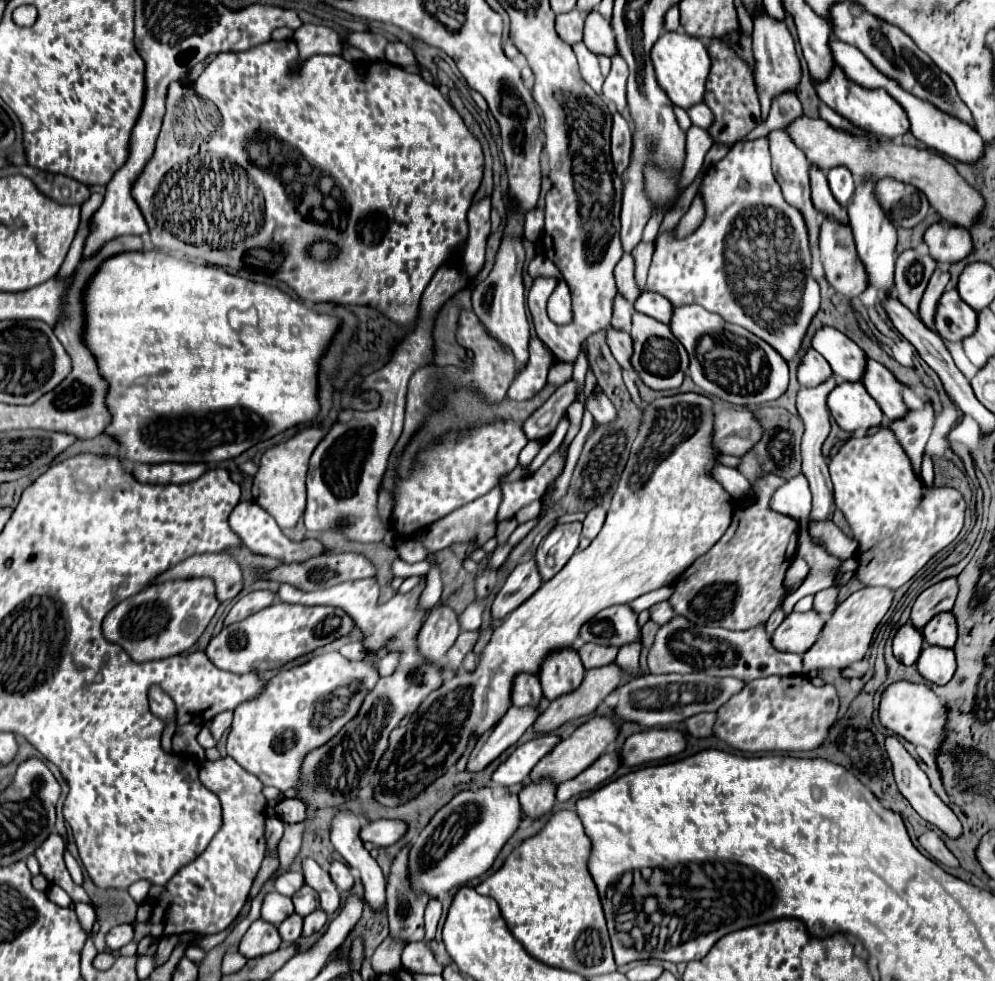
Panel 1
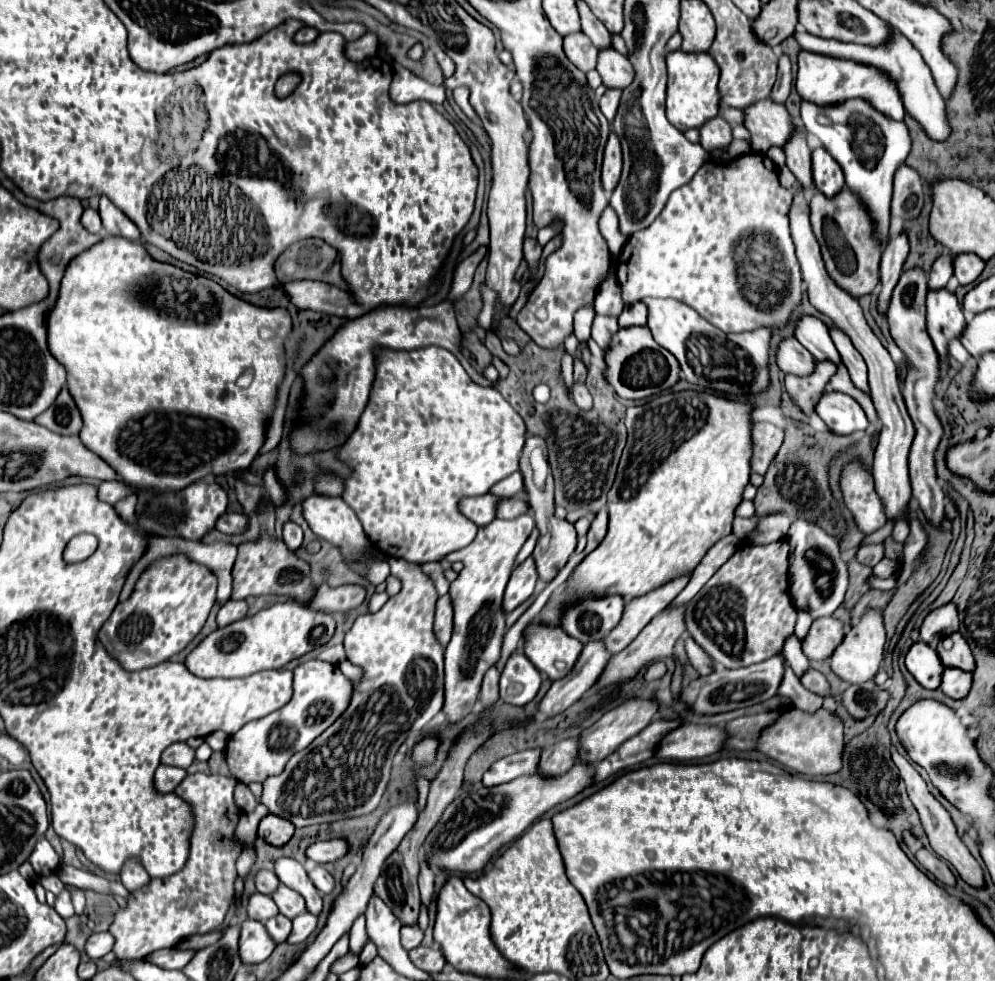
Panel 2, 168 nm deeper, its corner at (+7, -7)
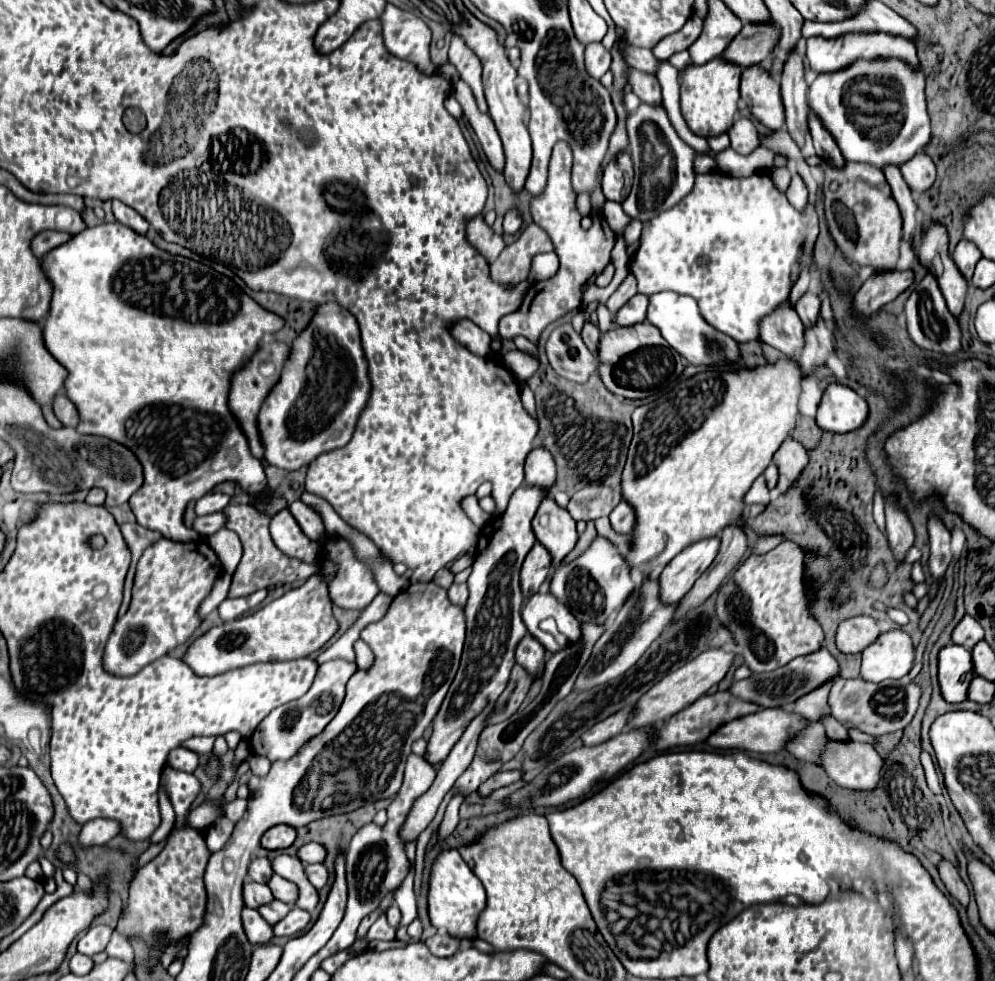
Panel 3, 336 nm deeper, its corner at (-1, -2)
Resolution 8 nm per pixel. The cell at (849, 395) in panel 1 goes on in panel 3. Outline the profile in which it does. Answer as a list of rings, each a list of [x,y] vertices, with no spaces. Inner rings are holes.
[[[832,383],[818,405],[816,423],[824,431],[848,433],[866,423],[868,403],[854,389]]]

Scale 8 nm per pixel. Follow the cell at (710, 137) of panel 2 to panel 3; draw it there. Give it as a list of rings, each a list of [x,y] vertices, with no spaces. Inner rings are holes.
[[[740,117],[732,123],[732,127],[728,129],[728,137],[730,137],[730,147],[742,155],[754,151],[760,145],[758,131],[754,123],[746,117]]]

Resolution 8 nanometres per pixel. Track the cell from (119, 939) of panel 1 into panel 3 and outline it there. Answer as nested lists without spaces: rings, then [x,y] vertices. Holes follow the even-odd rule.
[[[96,925],[92,927],[80,941],[78,941],[78,953],[84,953],[84,955],[96,955],[100,951],[106,949],[110,937],[112,937],[114,929],[110,929],[108,925]]]

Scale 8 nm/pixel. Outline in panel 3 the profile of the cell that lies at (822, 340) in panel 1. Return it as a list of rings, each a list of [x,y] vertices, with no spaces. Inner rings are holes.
[[[814,293],[802,295],[802,299],[796,303],[796,313],[806,327],[814,325],[814,321],[818,321],[820,315],[820,299]]]

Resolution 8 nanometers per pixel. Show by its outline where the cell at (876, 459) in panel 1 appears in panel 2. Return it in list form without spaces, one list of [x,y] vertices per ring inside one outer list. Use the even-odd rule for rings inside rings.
[[[850,462],[844,466],[842,494],[862,532],[872,534],[886,524],[882,502],[874,490],[874,480],[860,462]]]

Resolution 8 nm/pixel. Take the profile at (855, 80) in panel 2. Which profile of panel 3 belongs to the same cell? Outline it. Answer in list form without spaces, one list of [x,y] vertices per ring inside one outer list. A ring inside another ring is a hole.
[[[852,33],[852,35],[838,37],[838,39],[812,37],[808,39],[806,57],[814,73],[832,73],[838,69],[846,69],[846,65],[852,65],[854,61],[858,61],[858,57],[898,57],[900,61],[906,61],[906,65],[920,65],[912,41],[886,35],[886,33]]]

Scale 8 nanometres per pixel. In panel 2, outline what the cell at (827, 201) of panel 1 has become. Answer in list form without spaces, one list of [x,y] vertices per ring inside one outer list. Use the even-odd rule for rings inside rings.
[[[794,130],[788,142],[784,144],[784,154],[786,154],[786,166],[792,170],[792,174],[798,178],[798,182],[806,188],[812,190],[812,150],[806,144],[806,130]]]

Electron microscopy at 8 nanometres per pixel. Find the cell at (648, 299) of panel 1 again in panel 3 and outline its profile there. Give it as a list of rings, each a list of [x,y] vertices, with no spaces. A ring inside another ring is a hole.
[[[634,295],[626,307],[622,307],[616,315],[616,323],[626,327],[626,325],[636,325],[646,319],[646,309],[648,309],[648,297],[646,295]]]

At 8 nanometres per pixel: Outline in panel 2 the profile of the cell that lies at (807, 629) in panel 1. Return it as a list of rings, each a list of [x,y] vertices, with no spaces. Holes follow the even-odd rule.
[[[832,616],[818,618],[818,622],[812,622],[810,634],[806,636],[806,642],[802,642],[802,648],[810,660],[826,660],[842,644],[844,636],[846,630],[842,620]]]

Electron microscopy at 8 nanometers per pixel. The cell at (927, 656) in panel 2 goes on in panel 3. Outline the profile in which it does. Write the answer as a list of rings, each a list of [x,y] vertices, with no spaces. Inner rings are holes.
[[[946,645],[938,651],[938,683],[948,703],[966,699],[966,689],[974,677],[970,651],[960,645]]]

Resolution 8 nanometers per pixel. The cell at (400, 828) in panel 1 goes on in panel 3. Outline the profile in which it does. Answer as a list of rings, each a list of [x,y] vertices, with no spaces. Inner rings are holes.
[[[306,843],[306,845],[302,845],[302,849],[298,851],[298,857],[300,857],[304,863],[324,863],[324,859],[326,859],[326,849],[322,849],[322,845]]]

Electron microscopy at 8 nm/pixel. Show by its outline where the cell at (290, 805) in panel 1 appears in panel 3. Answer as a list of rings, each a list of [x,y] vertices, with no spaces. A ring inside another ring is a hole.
[[[274,825],[262,835],[262,847],[266,849],[286,849],[294,843],[296,829],[290,825]]]

